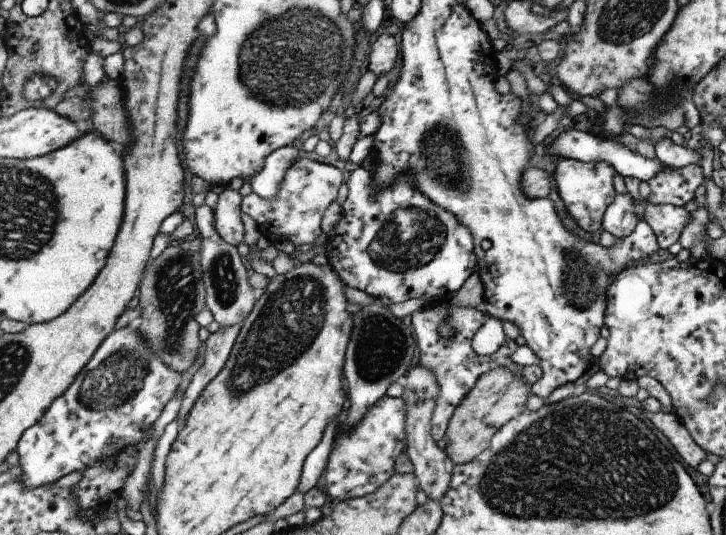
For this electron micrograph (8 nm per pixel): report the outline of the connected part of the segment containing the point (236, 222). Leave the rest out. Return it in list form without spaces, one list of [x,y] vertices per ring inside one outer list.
[[[230,187],[220,195],[216,208],[216,228],[222,234],[222,238],[233,244],[240,246],[246,240],[246,226],[242,220],[243,200],[240,190],[233,190]]]

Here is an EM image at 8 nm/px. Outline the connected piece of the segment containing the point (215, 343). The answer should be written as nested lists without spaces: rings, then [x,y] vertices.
[[[245,322],[236,324],[236,326],[230,326],[230,328],[220,327],[218,331],[204,342],[208,356],[206,356],[206,364],[200,368],[200,372],[194,377],[192,386],[186,392],[184,406],[179,414],[184,423],[195,408],[196,402],[207,391],[208,386],[214,383],[214,380],[218,378],[224,367],[227,366],[244,325]]]

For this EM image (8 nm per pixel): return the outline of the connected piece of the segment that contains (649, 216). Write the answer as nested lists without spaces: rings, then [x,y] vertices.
[[[646,201],[646,212],[642,219],[655,232],[659,248],[669,248],[680,240],[682,230],[690,222],[690,212],[684,207],[663,204],[656,206]]]

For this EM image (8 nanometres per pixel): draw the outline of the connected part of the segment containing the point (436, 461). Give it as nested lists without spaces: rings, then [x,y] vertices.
[[[416,364],[410,368],[410,372],[401,381],[404,385],[404,400],[408,402],[408,454],[412,458],[416,467],[418,480],[421,488],[428,494],[429,498],[442,501],[446,494],[450,492],[450,486],[456,470],[452,457],[440,446],[433,433],[433,420],[438,400],[440,400],[440,378],[436,376],[434,370],[430,370],[426,364]]]

